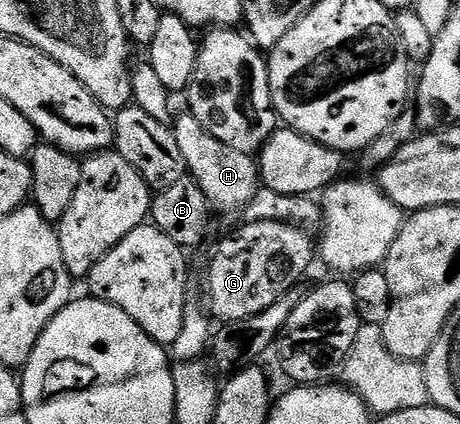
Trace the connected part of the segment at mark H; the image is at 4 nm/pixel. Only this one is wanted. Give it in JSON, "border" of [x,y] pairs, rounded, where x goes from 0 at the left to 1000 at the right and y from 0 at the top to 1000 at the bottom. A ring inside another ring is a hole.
{"border":[[[413,262],[385,274],[378,285],[378,311],[387,328],[387,349],[396,356],[396,375],[404,375],[415,425],[448,460],[454,486],[463,495],[480,493],[487,502],[504,502],[511,493],[528,495],[546,476],[561,443],[561,389],[541,363],[509,356],[509,347],[491,347],[483,328],[465,328],[430,281]]]}

